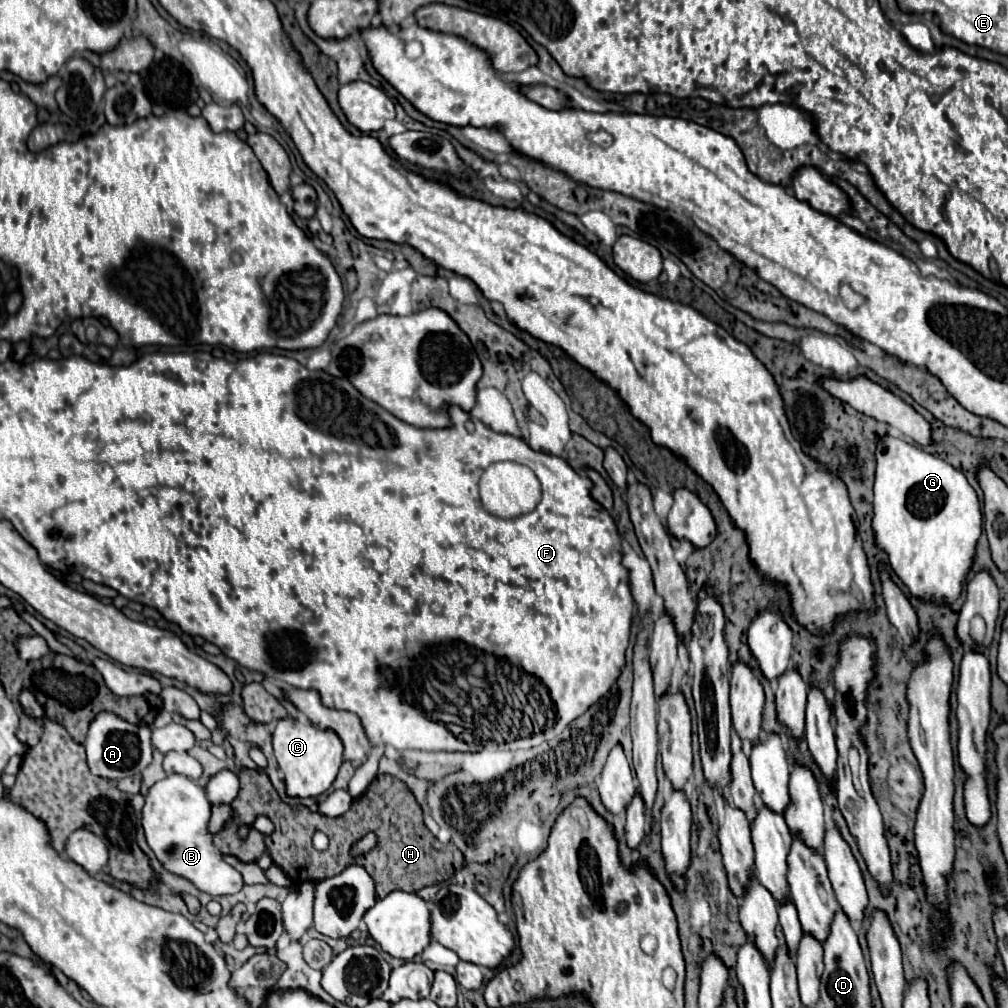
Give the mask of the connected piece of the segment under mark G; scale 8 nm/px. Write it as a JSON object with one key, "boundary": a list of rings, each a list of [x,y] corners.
{"boundary":[[[885,435],[877,445],[877,473],[873,485],[873,533],[875,545],[889,557],[889,565],[895,575],[905,583],[909,593],[917,599],[937,605],[955,603],[963,591],[965,577],[971,571],[975,559],[975,547],[981,537],[981,505],[975,489],[967,477],[945,463],[943,459],[923,451],[921,447],[903,439]]]}

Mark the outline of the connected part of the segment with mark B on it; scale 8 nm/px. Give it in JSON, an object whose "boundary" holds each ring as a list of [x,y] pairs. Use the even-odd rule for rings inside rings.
{"boundary":[[[169,775],[157,781],[145,795],[143,829],[157,861],[169,873],[191,881],[199,891],[205,891],[211,897],[231,895],[241,891],[243,879],[241,873],[223,859],[217,845],[213,845],[213,835],[207,829],[209,817],[211,803],[205,797],[205,791],[183,775]]]}

